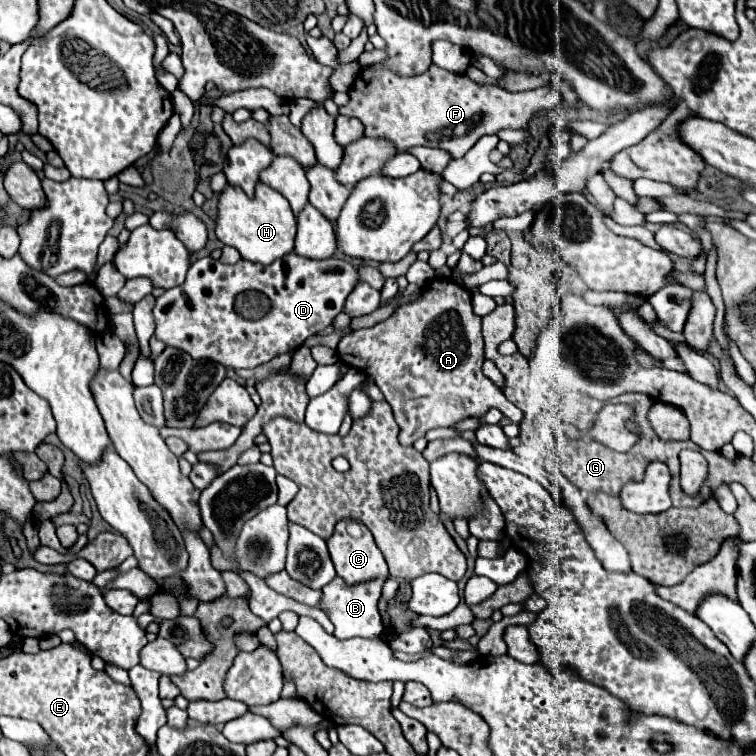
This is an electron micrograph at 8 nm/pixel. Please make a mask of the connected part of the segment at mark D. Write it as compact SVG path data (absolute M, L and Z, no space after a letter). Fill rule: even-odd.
M290 252L290 256L276 260L270 266L262 266L262 264L254 264L254 262L246 262L246 260L240 260L234 266L226 266L220 260L212 260L210 256L200 258L190 266L184 284L166 290L156 300L156 306L154 306L156 332L154 332L154 336L172 348L180 348L180 350L188 352L196 360L208 358L208 360L220 362L226 368L230 366L234 370L236 368L256 368L260 364L270 362L272 358L280 356L280 354L300 348L306 338L328 328L332 324L332 320L336 318L336 314L340 314L344 310L344 302L346 302L348 294L352 292L352 288L356 286L356 282L358 282L356 268L348 260L342 260L342 258L312 260L312 258L298 256L296 252ZM248 290L262 292L270 298L268 314L264 314L256 320L248 320L234 310L236 296L242 292L248 292Z

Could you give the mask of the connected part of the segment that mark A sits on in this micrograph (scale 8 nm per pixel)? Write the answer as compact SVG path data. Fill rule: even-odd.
M436 278L424 288L424 296L414 304L402 304L388 320L376 324L374 328L364 328L350 332L338 344L338 356L350 368L358 368L368 374L368 378L382 390L384 398L392 406L394 420L400 428L400 444L412 446L428 430L440 426L452 426L464 418L478 418L490 408L498 408L514 424L522 422L522 412L504 398L502 390L494 386L484 374L484 340L480 332L480 322L472 312L472 294L468 288L454 280Z

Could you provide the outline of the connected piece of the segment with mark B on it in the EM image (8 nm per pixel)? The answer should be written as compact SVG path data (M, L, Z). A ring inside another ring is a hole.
M334 578L334 582L326 584L322 590L322 601L320 608L328 616L334 625L333 635L340 640L344 638L378 638L384 630L380 612L378 612L378 600L382 596L382 586L386 578L368 580L364 584L344 584L344 580Z

